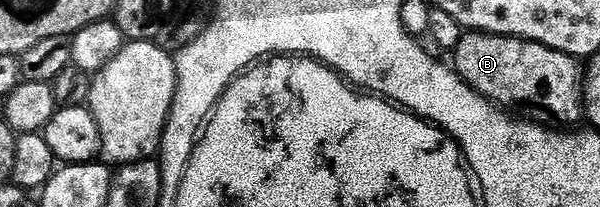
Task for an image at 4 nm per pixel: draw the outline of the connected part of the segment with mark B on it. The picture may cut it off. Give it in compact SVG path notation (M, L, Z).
M467 32L453 51L453 58L455 73L488 100L500 98L523 106L540 106L559 122L575 122L584 117L581 66L565 52L520 38Z

